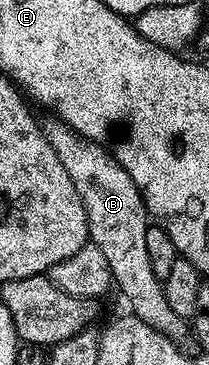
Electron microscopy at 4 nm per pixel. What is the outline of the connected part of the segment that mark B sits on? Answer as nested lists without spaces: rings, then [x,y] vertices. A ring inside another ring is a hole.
[[[60,119],[52,120],[44,122],[45,137],[66,168],[67,175],[71,175],[71,183],[75,183],[79,199],[83,199],[89,224],[89,241],[99,247],[103,255],[107,255],[114,286],[118,290],[121,288],[122,295],[129,300],[133,308],[130,309],[132,316],[143,319],[160,333],[166,333],[172,341],[184,342],[184,337],[190,336],[191,329],[186,318],[171,311],[162,278],[157,277],[153,270],[151,218],[139,187],[135,187],[135,179],[131,179],[128,171],[114,159],[106,146],[80,136]]]

